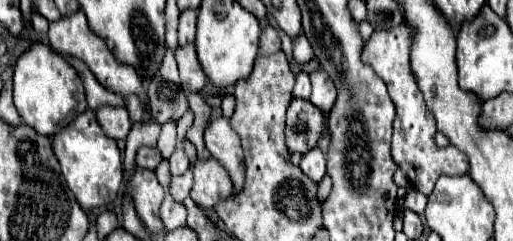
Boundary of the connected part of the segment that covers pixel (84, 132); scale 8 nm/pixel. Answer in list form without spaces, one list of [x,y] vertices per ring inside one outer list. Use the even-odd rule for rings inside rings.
[[[91,109],[81,113],[67,129],[61,129],[61,133],[53,137],[53,151],[55,151],[55,157],[59,159],[61,173],[69,189],[75,193],[83,209],[107,205],[109,201],[117,197],[121,187],[121,171],[123,171],[121,153],[117,149],[117,143],[103,133]],[[101,189],[107,191],[105,197],[101,195]]]

